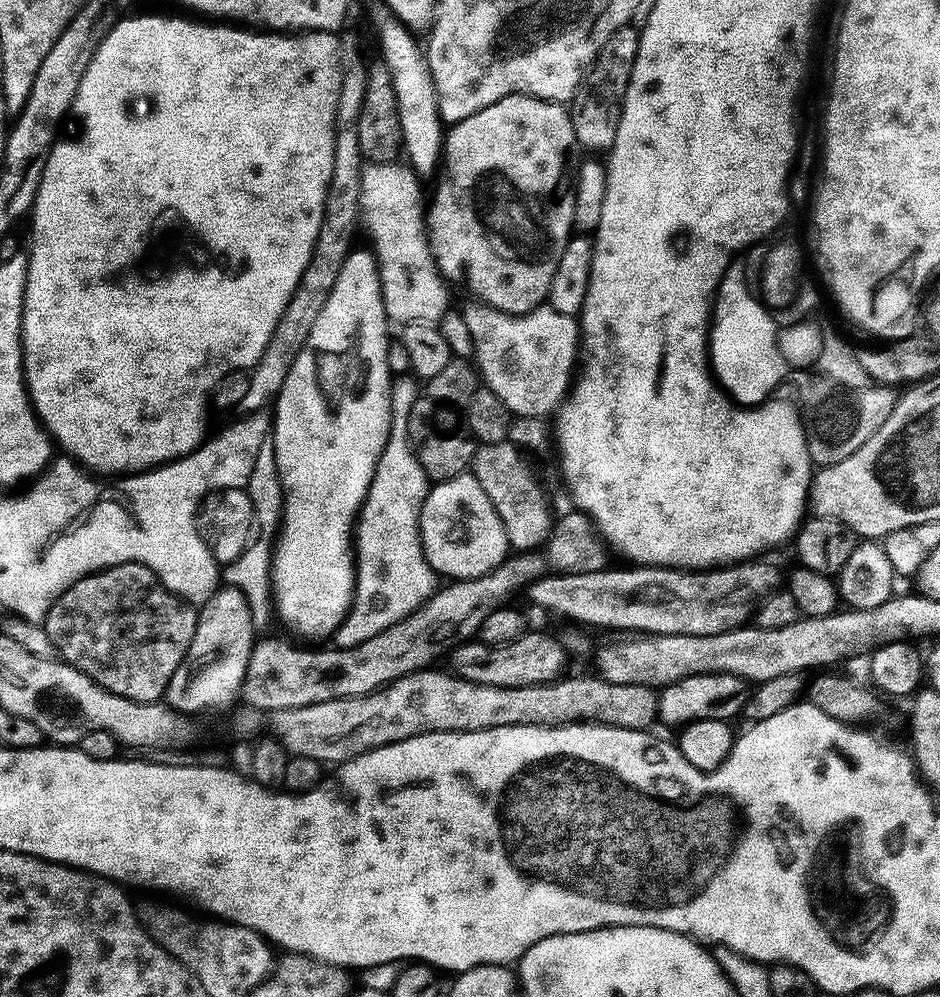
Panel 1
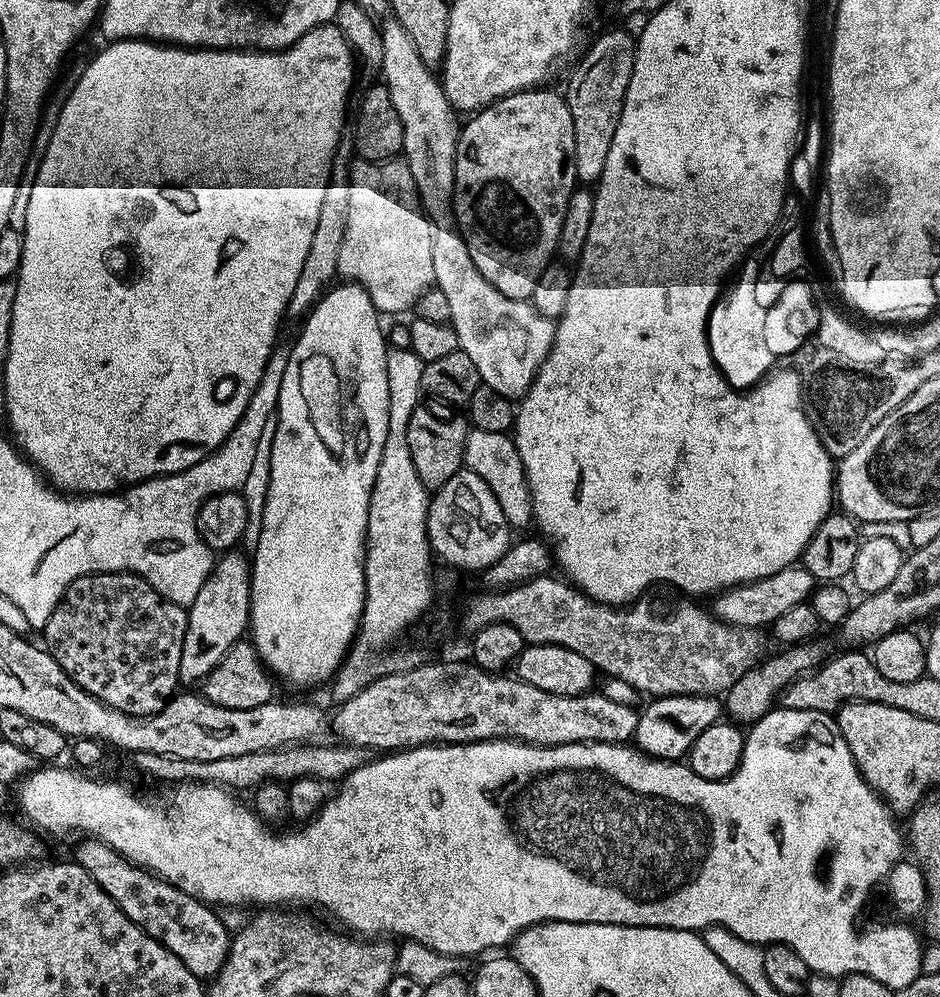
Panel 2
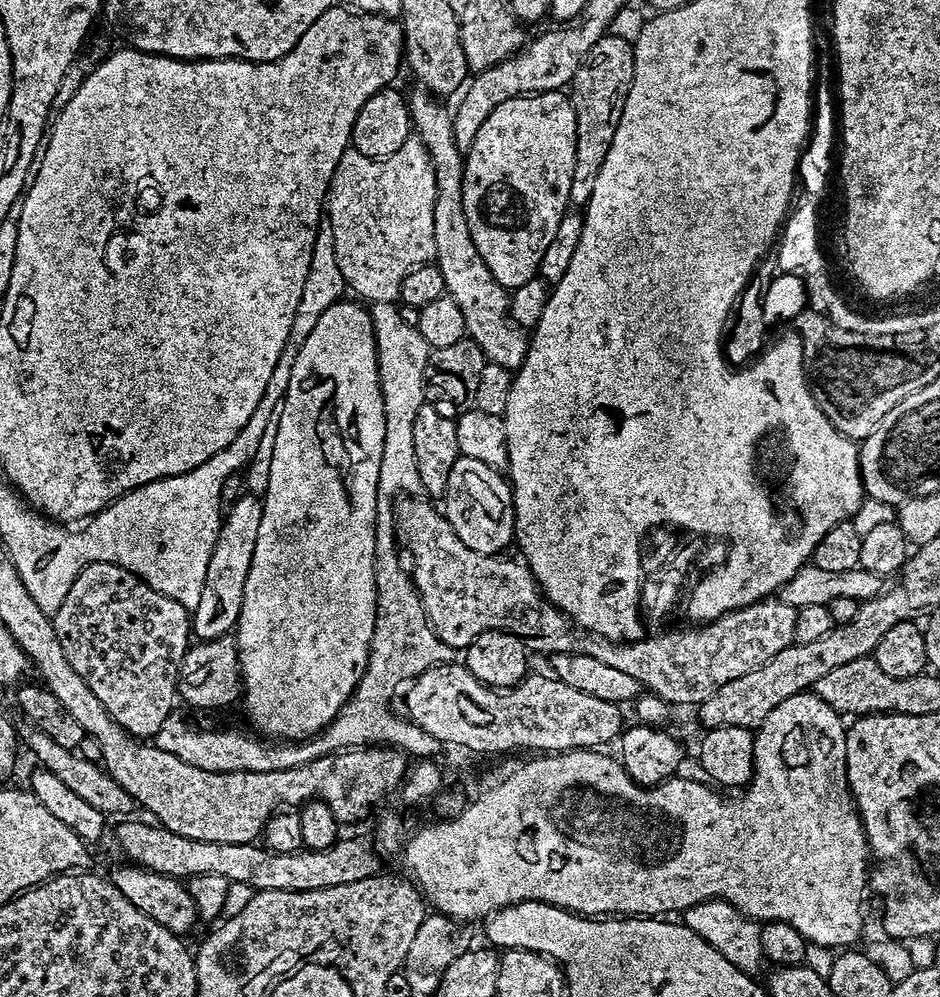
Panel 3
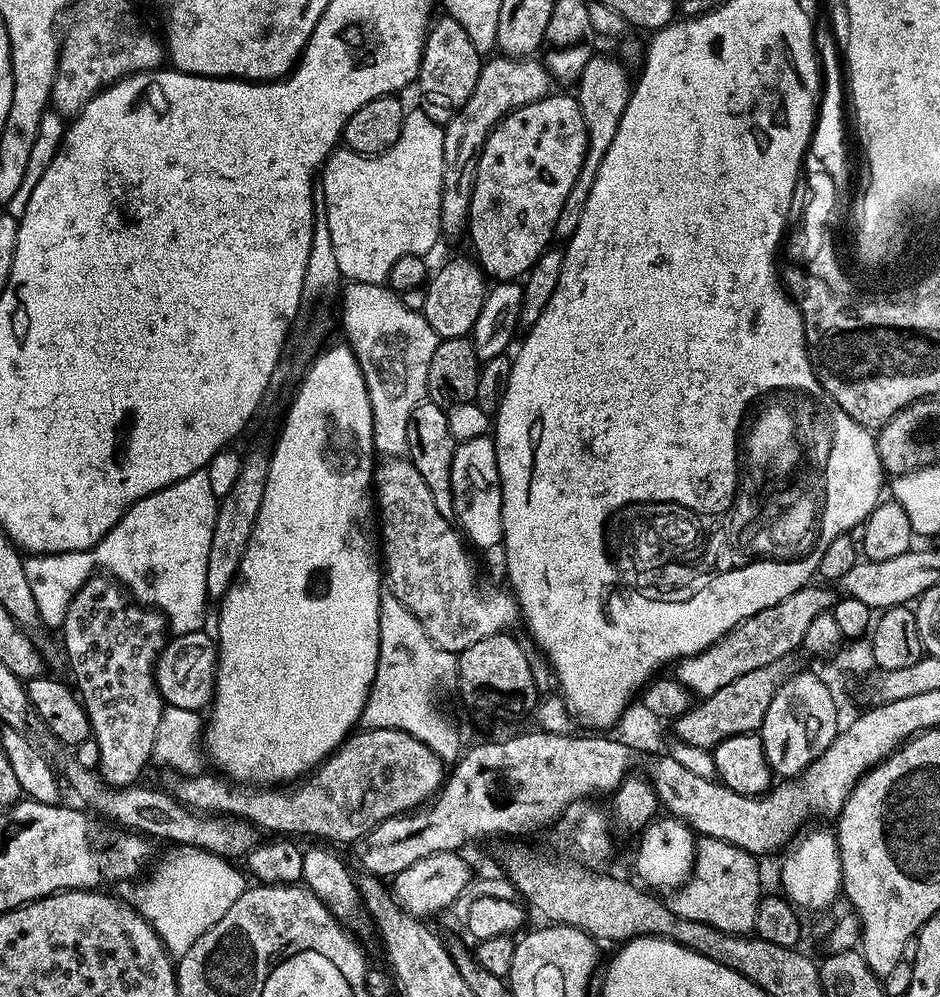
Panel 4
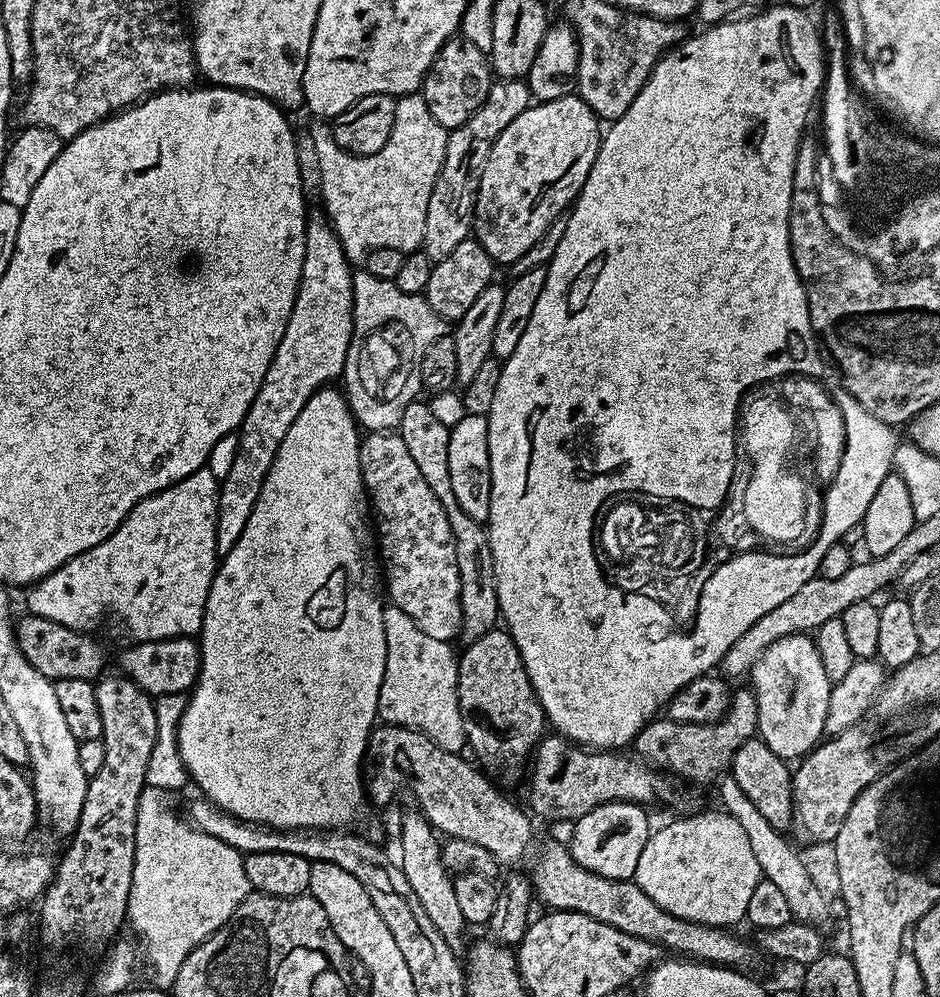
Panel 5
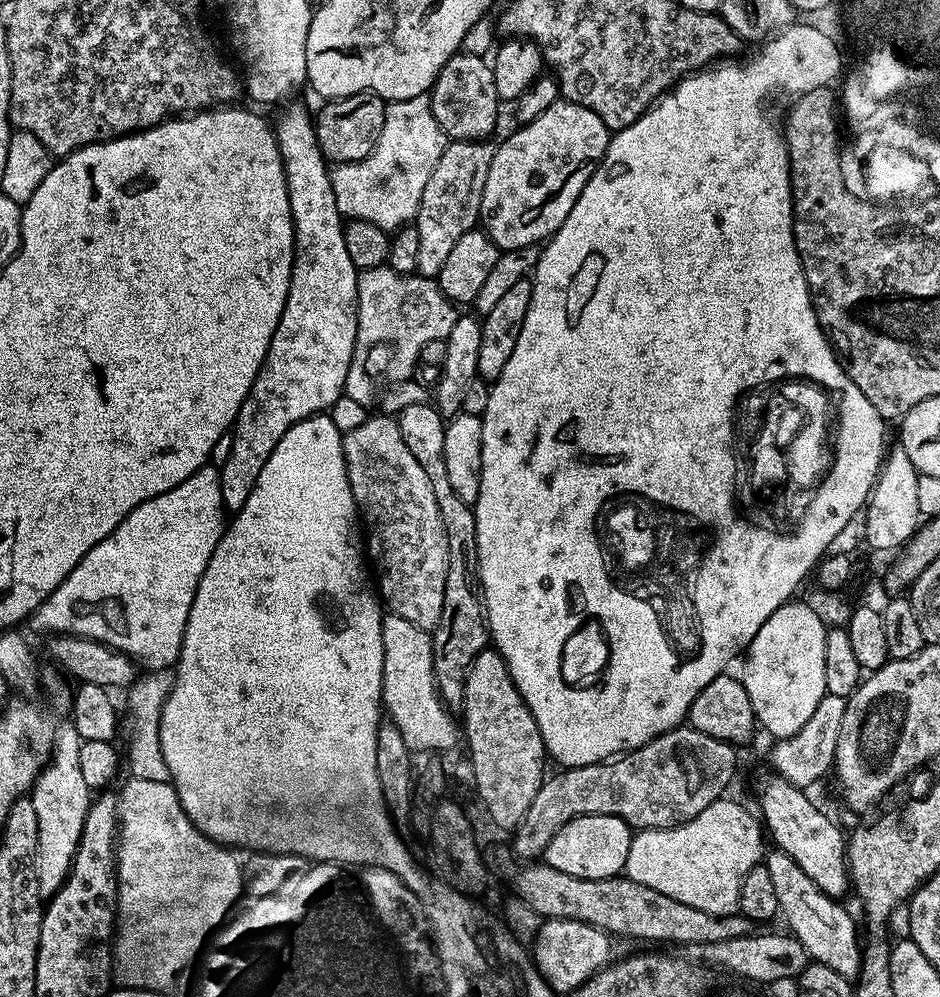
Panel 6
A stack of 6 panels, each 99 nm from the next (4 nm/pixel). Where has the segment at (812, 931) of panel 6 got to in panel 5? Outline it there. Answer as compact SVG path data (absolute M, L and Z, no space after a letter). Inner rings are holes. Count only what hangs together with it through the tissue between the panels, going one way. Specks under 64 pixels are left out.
M730 772L724 773L716 782L718 796L720 798L721 809L731 814L746 833L746 838L750 839L750 847L753 848L754 856L758 860L761 875L765 879L774 883L778 890L782 890L786 902L789 903L793 917L797 921L807 921L822 924L827 921L828 898L823 895L819 886L814 882L805 862L794 850L793 846L783 837L785 836L779 829L770 826L768 819L755 809L750 798L742 793L742 788Z

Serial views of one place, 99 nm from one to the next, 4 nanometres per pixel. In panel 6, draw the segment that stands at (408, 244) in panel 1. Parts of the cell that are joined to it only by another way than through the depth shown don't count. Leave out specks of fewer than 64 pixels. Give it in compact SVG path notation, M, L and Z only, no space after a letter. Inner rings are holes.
M431 95L393 100L384 109L382 134L372 153L353 164L337 164L331 169L334 198L341 217L374 222L389 234L411 225L422 202L422 190L438 166L438 158L449 144L438 118L434 118Z

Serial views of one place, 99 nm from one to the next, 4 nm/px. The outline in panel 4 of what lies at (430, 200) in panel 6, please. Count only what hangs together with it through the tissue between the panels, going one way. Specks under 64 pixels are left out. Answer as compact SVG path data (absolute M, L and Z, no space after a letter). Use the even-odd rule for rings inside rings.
M503 54L493 55L480 65L478 82L474 94L454 114L454 118L443 125L444 173L442 174L442 202L440 203L440 231L447 236L464 236L468 227L470 198L474 194L474 178L478 170L478 158L486 146L486 138L499 124L500 119L513 108L521 108L549 95L550 77L548 69L536 58L517 58Z

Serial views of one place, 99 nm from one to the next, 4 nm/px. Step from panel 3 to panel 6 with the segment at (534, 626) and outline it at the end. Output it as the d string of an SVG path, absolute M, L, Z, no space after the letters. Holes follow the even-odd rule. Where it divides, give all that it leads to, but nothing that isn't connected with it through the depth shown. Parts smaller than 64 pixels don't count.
M375 415L343 433L346 474L359 519L366 529L366 556L374 569L378 595L387 611L393 616L406 618L406 622L414 622L414 626L423 632L431 633L438 626L438 618L442 618L448 569L448 543L442 514L438 514L438 498L434 498L426 470L422 470L410 446L406 446L399 423L391 415Z

